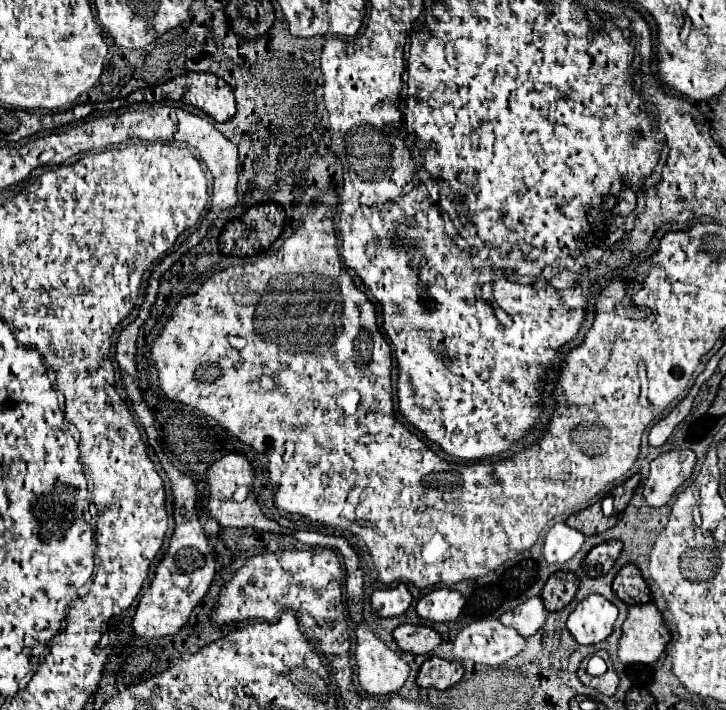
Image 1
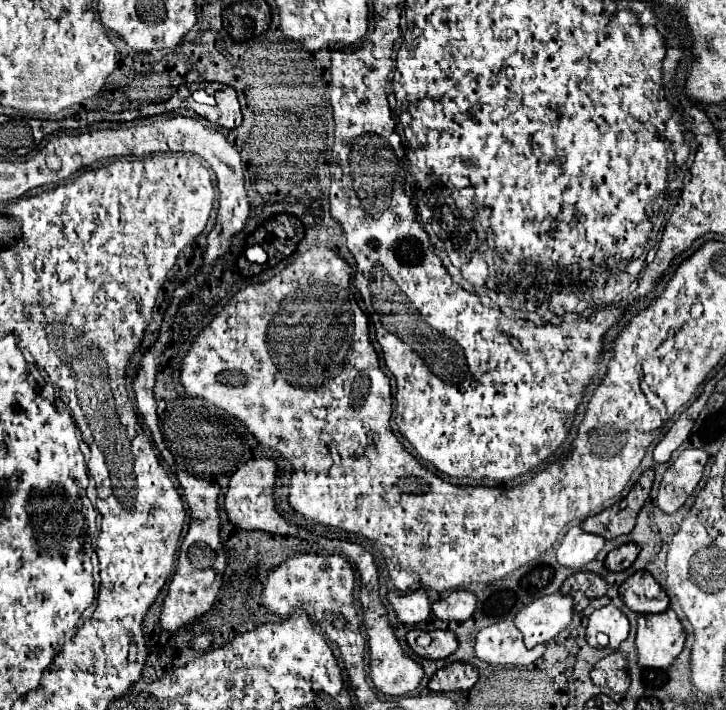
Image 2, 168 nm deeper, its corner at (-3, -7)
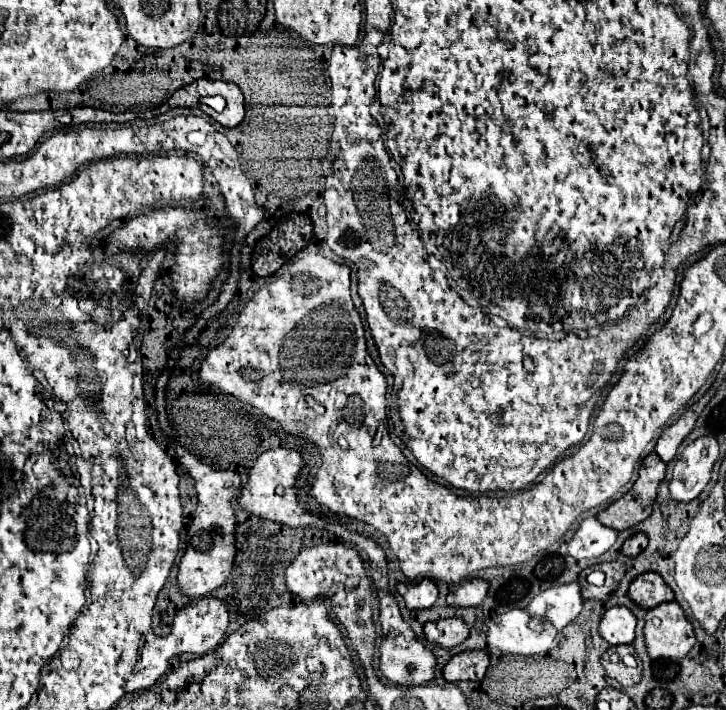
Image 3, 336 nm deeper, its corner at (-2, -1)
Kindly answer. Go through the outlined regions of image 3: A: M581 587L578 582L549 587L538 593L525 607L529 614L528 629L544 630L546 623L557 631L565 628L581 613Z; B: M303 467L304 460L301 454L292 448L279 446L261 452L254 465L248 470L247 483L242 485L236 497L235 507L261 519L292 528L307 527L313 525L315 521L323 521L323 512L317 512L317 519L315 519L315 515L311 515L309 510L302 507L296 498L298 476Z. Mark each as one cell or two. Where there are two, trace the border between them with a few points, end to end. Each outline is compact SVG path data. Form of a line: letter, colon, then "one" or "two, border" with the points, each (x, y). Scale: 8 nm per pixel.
A: one
B: one

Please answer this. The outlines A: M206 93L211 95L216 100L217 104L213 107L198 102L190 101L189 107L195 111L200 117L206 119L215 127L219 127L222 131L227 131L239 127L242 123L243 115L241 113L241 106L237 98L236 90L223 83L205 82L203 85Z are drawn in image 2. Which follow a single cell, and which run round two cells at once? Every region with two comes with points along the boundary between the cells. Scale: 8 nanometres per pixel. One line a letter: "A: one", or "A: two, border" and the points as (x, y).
A: one

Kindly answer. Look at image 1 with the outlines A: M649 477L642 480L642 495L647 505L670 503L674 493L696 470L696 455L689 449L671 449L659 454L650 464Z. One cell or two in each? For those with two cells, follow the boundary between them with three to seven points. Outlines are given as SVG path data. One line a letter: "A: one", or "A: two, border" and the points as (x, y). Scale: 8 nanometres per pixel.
A: one

